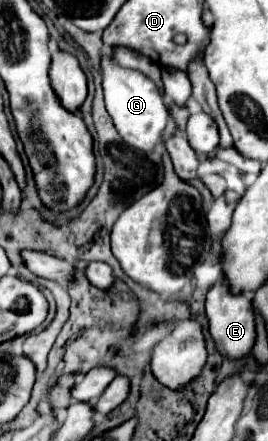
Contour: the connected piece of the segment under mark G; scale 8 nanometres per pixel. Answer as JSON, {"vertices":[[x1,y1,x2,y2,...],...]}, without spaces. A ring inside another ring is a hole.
{"vertices":[[104,55,102,57,102,87,104,87,106,111,112,117,120,137,138,151,154,151,168,121,168,109,156,85,148,77,142,77,142,73,124,69,116,65,112,59,108,59,108,55]]}

